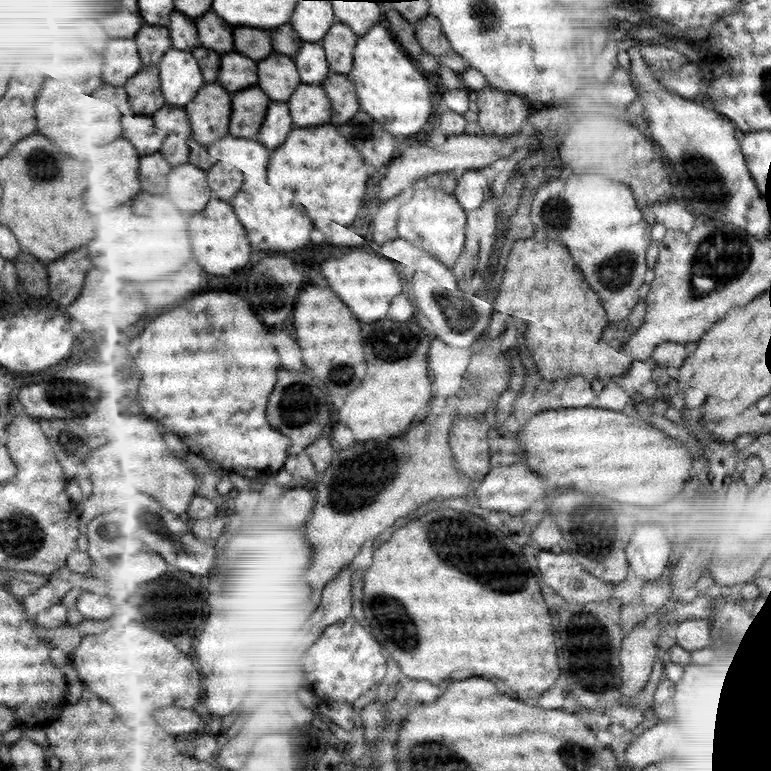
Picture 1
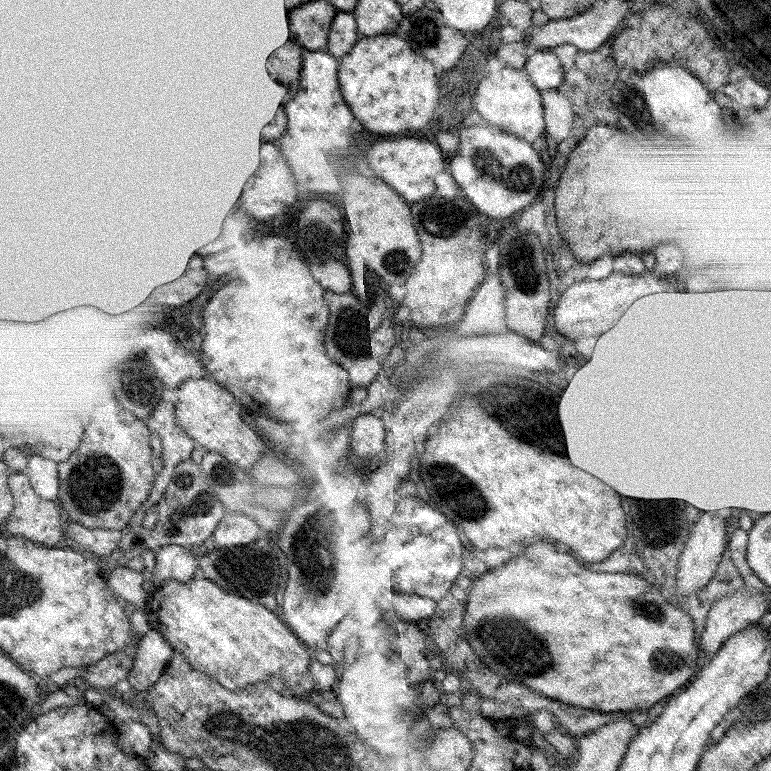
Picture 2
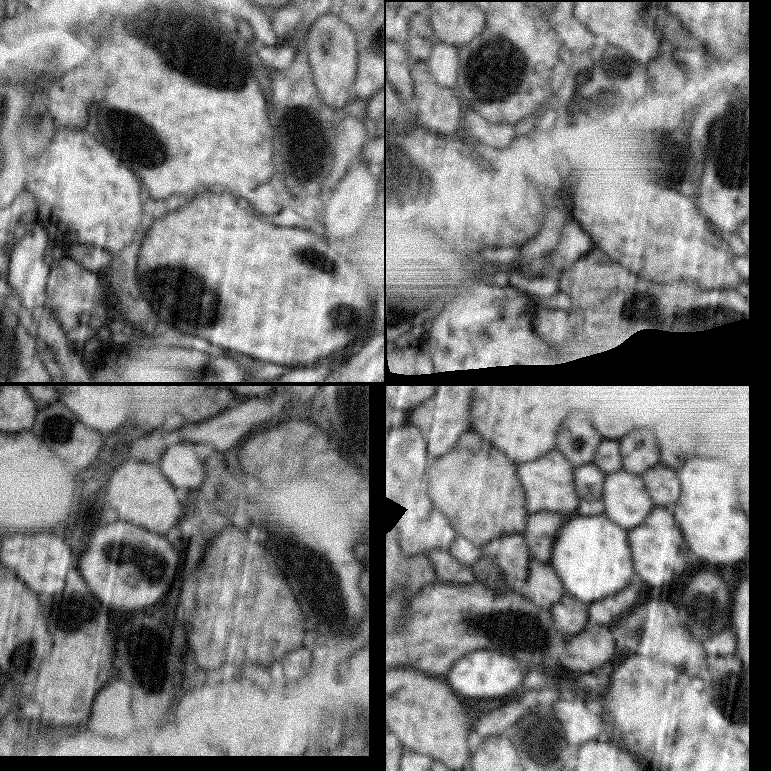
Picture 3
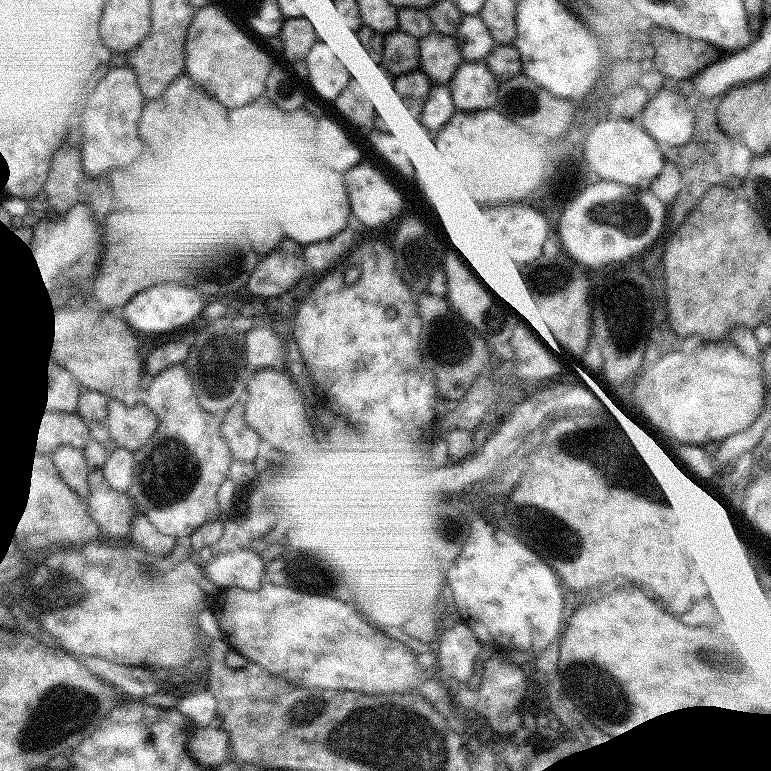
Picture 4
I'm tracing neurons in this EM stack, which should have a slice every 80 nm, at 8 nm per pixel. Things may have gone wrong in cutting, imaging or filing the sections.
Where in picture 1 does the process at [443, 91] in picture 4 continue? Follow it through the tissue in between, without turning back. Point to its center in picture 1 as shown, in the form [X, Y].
[277, 123]

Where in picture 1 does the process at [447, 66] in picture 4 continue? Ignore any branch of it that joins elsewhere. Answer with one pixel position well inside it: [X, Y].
[278, 78]

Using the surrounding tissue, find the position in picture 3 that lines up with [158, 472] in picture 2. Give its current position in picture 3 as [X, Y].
[560, 66]

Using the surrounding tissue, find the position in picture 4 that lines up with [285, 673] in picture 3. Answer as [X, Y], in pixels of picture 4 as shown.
[769, 326]

